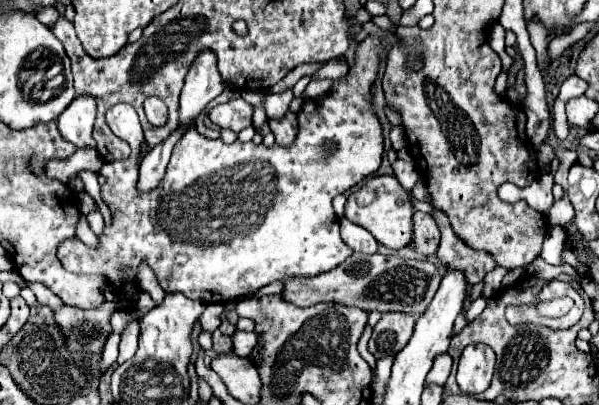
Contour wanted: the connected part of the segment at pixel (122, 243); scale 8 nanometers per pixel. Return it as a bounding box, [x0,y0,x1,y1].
[57,22,401,310]

